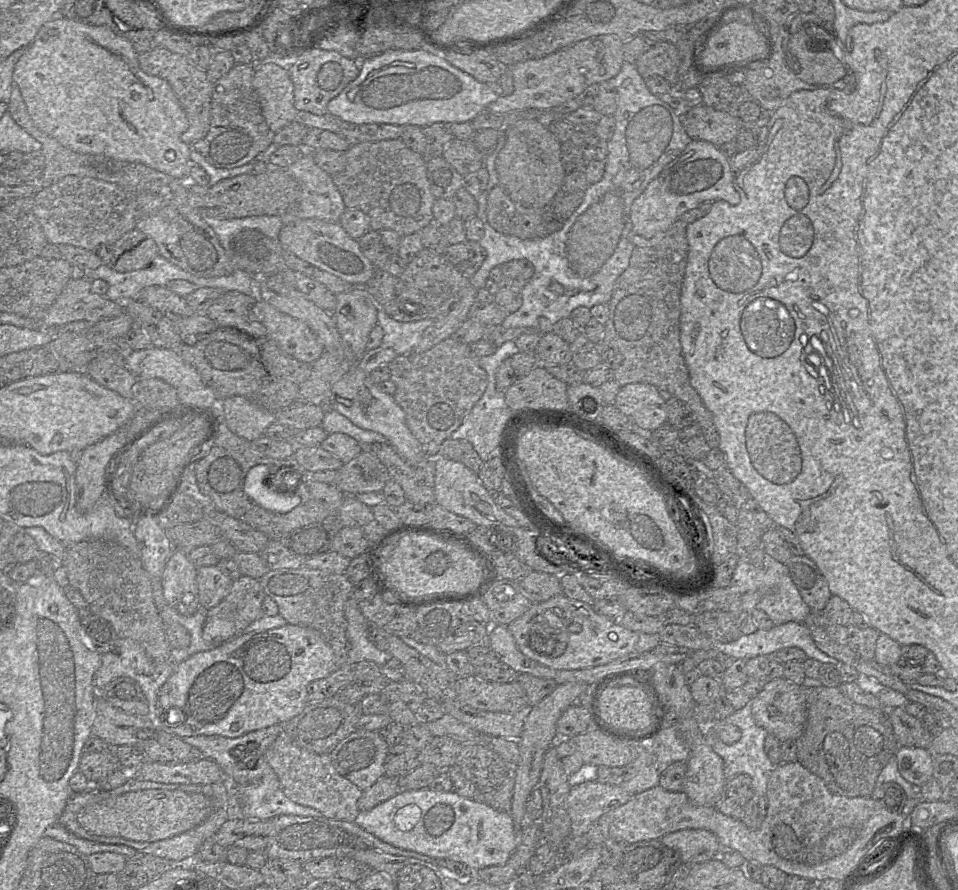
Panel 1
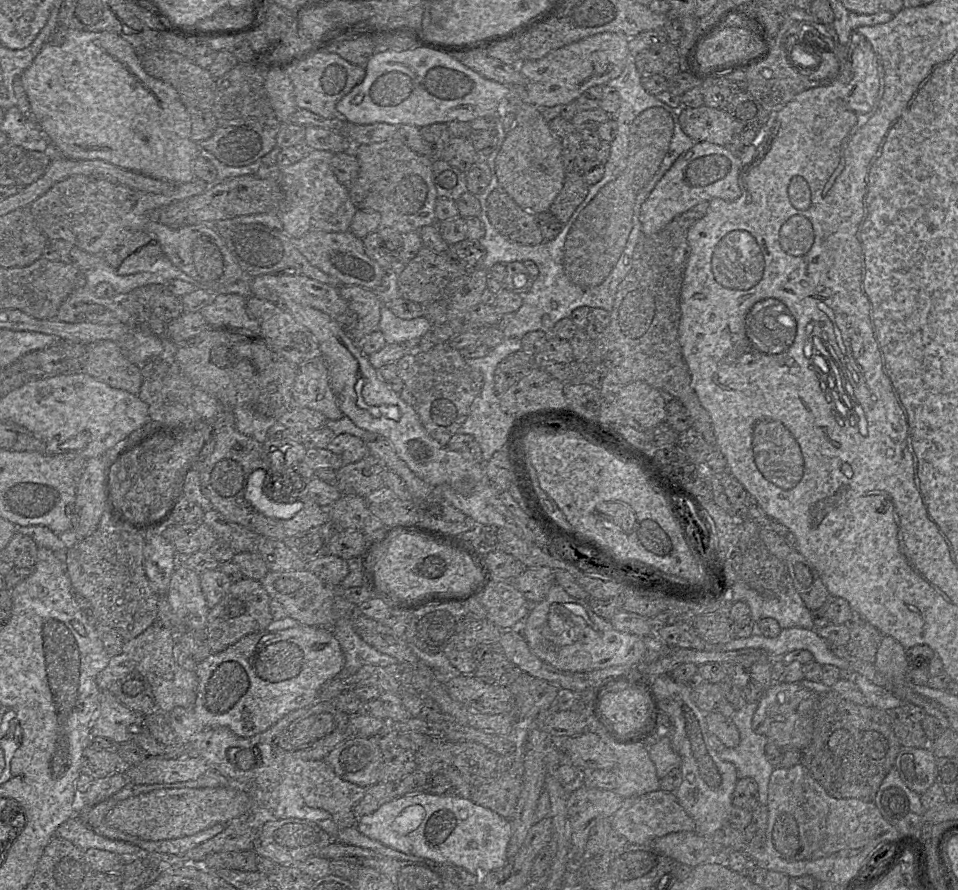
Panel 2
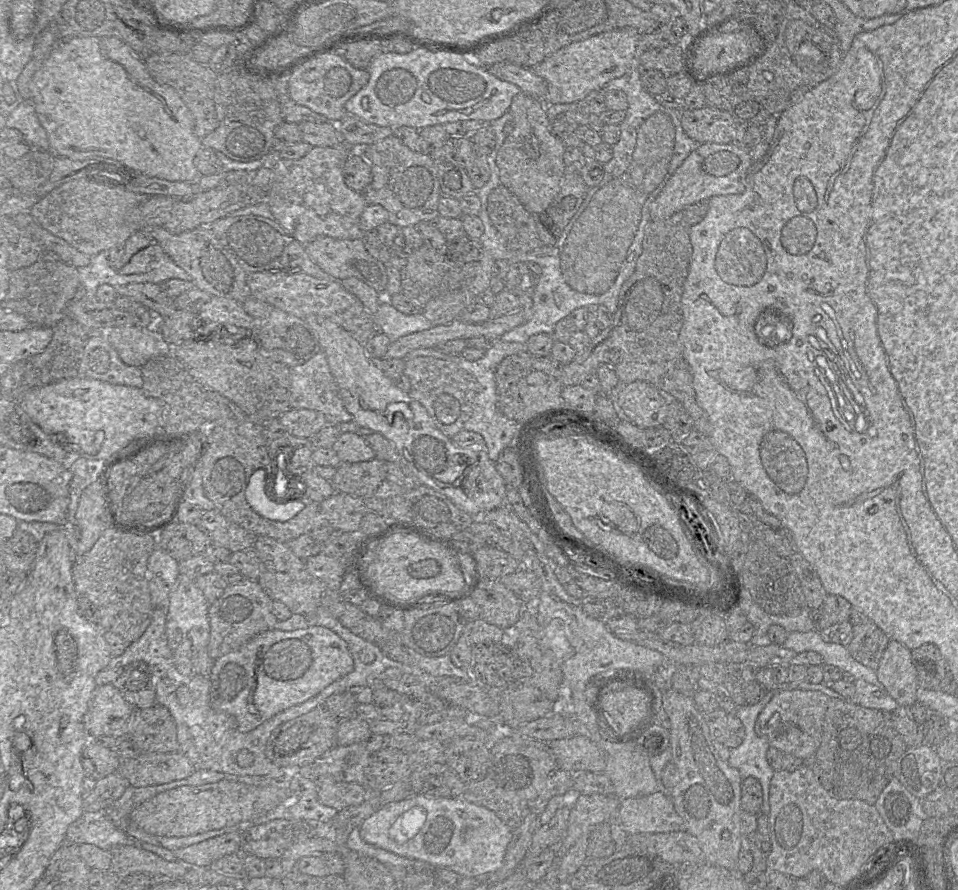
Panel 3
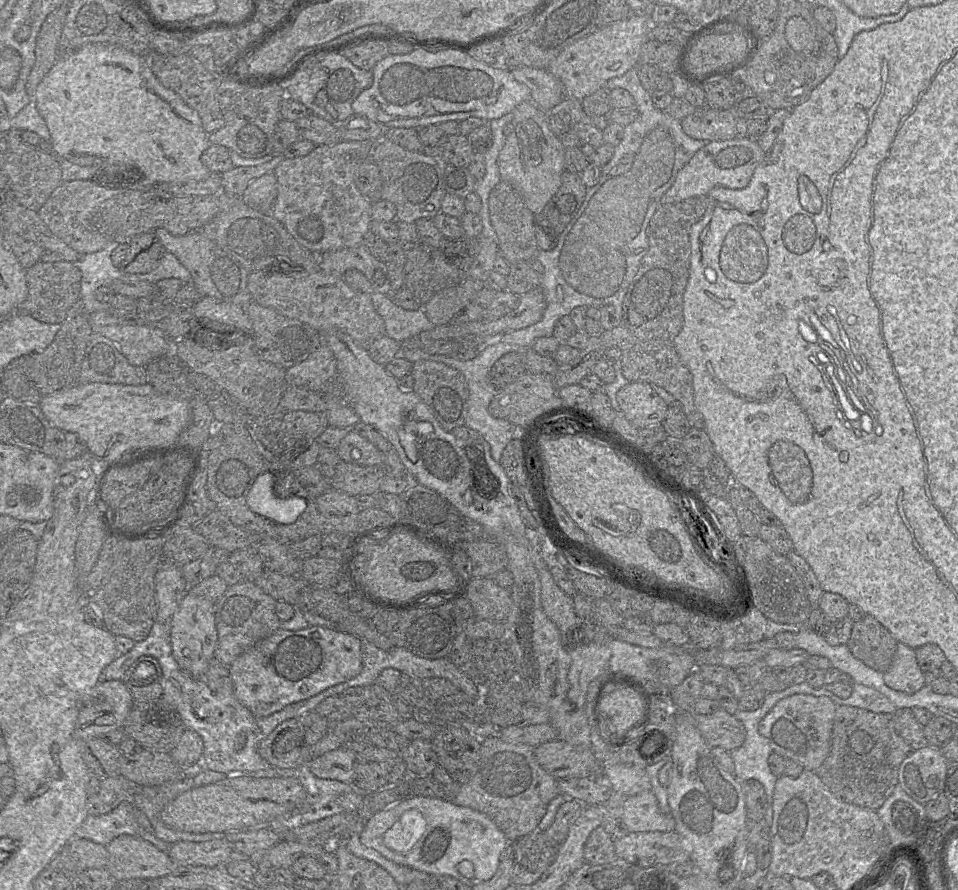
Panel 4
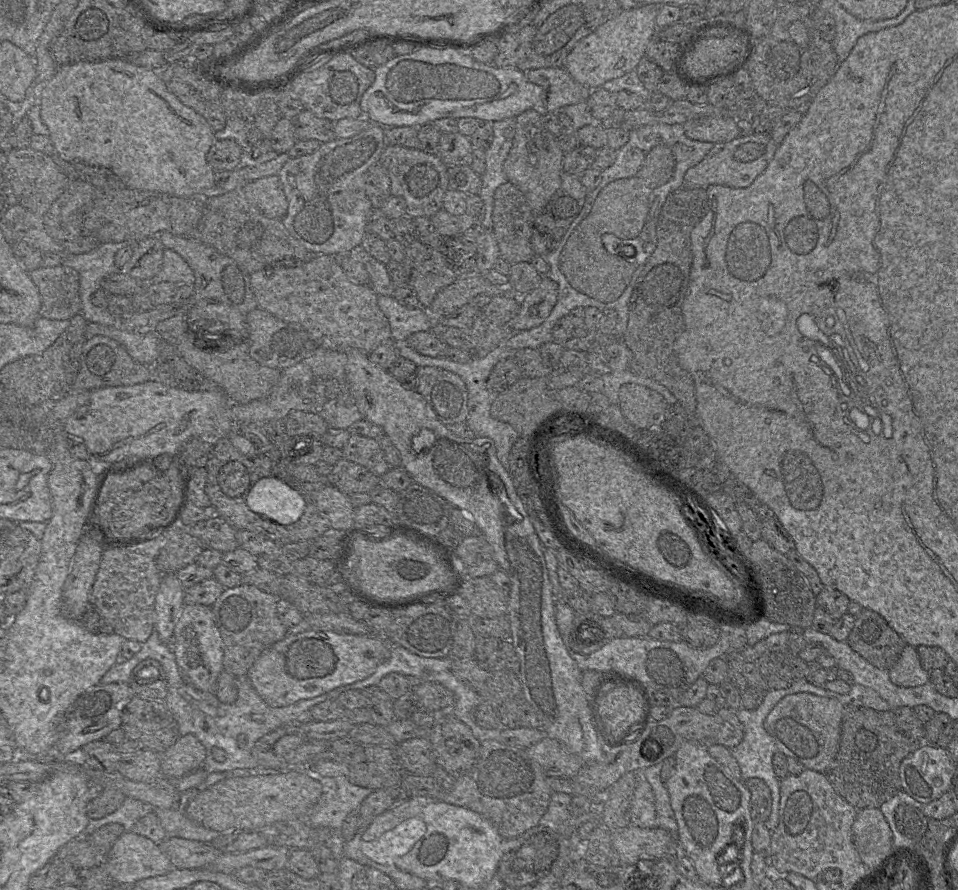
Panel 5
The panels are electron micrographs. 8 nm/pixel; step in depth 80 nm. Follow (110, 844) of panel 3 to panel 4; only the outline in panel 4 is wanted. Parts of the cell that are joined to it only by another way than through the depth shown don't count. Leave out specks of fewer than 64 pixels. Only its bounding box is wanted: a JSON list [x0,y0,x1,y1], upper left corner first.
[74,800,139,846]

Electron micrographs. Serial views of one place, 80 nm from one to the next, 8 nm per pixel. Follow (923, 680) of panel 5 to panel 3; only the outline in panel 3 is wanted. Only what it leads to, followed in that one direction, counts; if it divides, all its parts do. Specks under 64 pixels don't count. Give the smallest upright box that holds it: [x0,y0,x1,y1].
[876,640,918,707]

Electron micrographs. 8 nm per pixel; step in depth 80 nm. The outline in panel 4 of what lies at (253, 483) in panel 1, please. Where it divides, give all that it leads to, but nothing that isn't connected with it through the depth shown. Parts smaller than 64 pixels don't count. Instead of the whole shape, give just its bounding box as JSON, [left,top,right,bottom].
[247,473,306,524]

